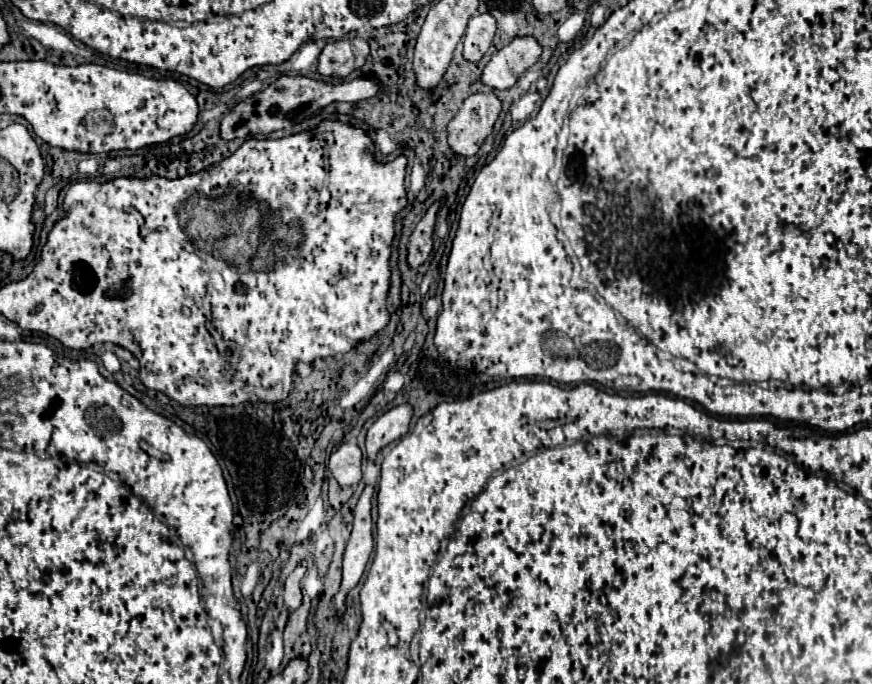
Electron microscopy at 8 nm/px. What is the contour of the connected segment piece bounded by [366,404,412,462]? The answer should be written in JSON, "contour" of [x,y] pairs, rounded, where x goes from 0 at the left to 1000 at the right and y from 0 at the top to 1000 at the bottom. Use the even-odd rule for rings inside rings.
{"contour":[[[459,591],[445,602],[440,602],[429,620],[422,626],[420,635],[420,667],[424,675],[431,673],[431,664],[447,646],[463,637],[470,626],[472,594]]]}

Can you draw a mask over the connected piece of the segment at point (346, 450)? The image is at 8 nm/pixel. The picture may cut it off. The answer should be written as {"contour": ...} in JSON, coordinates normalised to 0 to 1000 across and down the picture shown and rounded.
{"contour":[[[397,643],[378,664],[376,687],[381,690],[381,696],[385,699],[388,708],[408,713],[415,699],[413,675],[415,675],[415,661],[413,661],[411,649],[406,643]]]}

